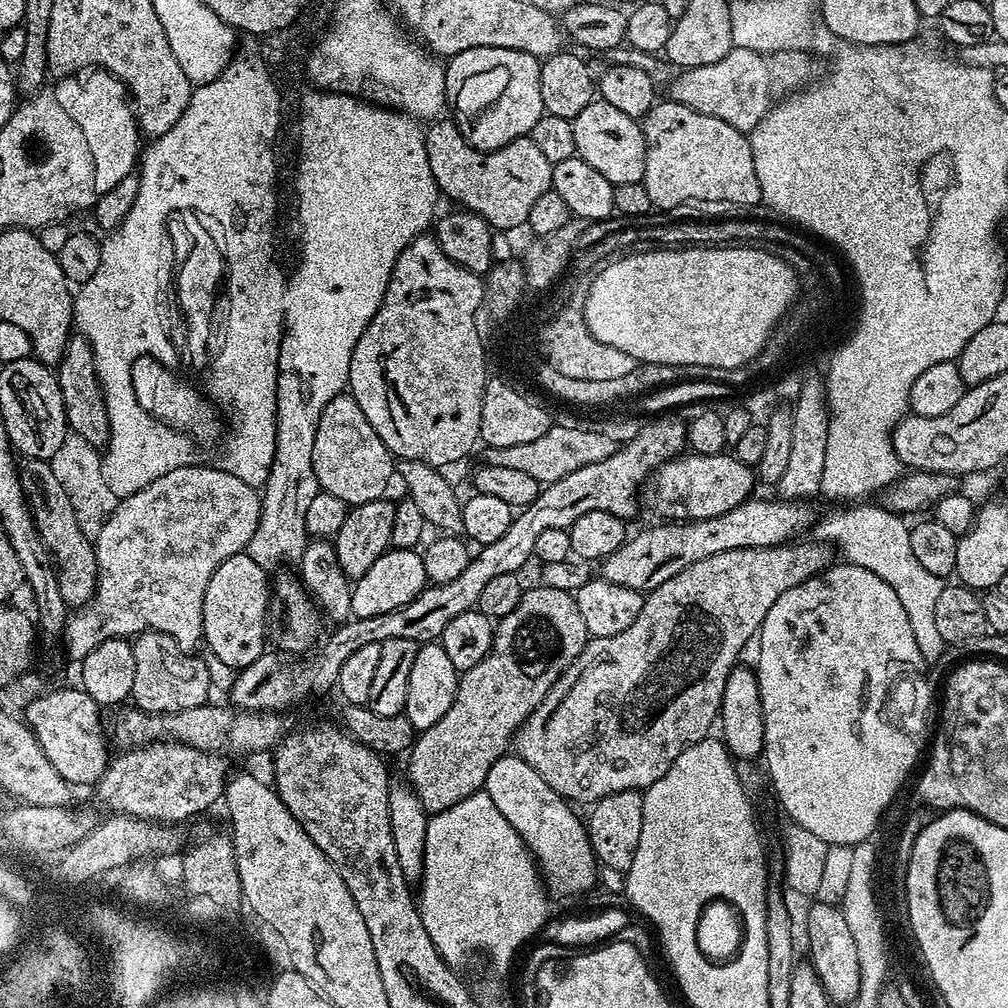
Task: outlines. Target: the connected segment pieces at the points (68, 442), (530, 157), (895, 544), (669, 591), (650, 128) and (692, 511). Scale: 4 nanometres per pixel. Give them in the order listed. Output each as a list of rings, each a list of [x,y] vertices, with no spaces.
[[[70,432],[59,447],[58,454],[52,456],[50,461],[50,474],[54,476],[70,498],[78,518],[79,528],[86,536],[94,540],[101,530],[102,524],[112,515],[119,504],[120,498],[109,488],[105,482],[103,459],[97,447],[91,445],[78,434]]]
[[[437,119],[433,123],[437,124],[432,129],[429,127],[424,137],[437,189],[457,200],[461,209],[477,212],[493,229],[527,225],[534,202],[551,189],[553,164],[528,136],[519,136],[498,148],[481,150],[469,144],[467,135],[455,119],[444,119]]]
[[[860,504],[857,508],[848,508],[845,512],[836,512],[828,521],[817,523],[814,532],[817,532],[821,541],[835,546],[845,561],[857,564],[870,574],[878,574],[906,609],[906,618],[910,618],[910,626],[914,629],[914,638],[918,638],[918,650],[922,650],[922,658],[926,662],[936,660],[946,651],[942,633],[934,623],[934,609],[938,597],[946,586],[941,577],[930,574],[918,566],[918,558],[914,558],[914,550],[910,550],[910,528],[903,524],[901,517],[887,507],[875,508],[872,504]]]
[[[804,542],[781,544],[779,548],[738,548],[731,549],[729,552],[714,554],[712,557],[702,558],[701,561],[694,562],[680,573],[674,574],[668,581],[662,582],[657,588],[649,591],[638,618],[630,626],[626,626],[626,630],[622,630],[622,634],[597,636],[589,639],[588,645],[584,647],[580,657],[574,661],[574,671],[571,673],[571,676],[573,675],[572,681],[565,686],[560,701],[552,708],[553,701],[551,699],[543,700],[528,715],[528,721],[516,730],[514,737],[515,755],[526,761],[542,777],[546,786],[553,788],[559,796],[564,797],[573,805],[591,806],[597,800],[602,800],[612,794],[640,792],[649,788],[654,782],[658,782],[658,778],[662,778],[662,774],[666,774],[666,770],[670,770],[670,766],[674,766],[674,758],[678,758],[678,754],[682,754],[682,750],[694,746],[694,742],[709,739],[711,732],[708,731],[714,728],[720,714],[722,698],[726,690],[726,678],[730,676],[733,668],[737,667],[739,660],[736,659],[739,658],[740,651],[751,640],[753,643],[770,606],[774,606],[774,602],[778,602],[778,598],[782,598],[782,594],[786,594],[786,590],[821,575],[829,567],[830,561],[833,559],[833,557],[831,558],[833,549],[827,543],[800,543]]]
[[[664,98],[653,104],[643,117],[644,145],[646,146],[646,170],[643,183],[650,194],[653,209],[676,208],[687,200],[717,200],[720,204],[741,204],[752,208],[762,200],[760,179],[754,170],[752,141],[734,126],[706,114],[698,114],[686,106]]]
[[[686,454],[681,455],[679,458],[671,459],[669,462],[661,465],[661,467],[656,470],[654,474],[654,481],[656,480],[656,500],[660,504],[668,503],[672,504],[675,500],[681,500],[684,503],[684,508],[689,512],[691,519],[695,520],[704,520],[714,518],[716,515],[726,514],[727,511],[734,510],[739,504],[745,503],[753,495],[752,492],[752,476],[754,480],[754,472],[749,465],[743,464],[736,460],[735,455],[732,454],[721,454],[719,456],[697,456],[695,454]]]

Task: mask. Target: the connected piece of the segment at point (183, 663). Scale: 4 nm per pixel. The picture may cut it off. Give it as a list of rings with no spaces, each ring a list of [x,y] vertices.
[[[145,630],[135,637],[132,649],[136,655],[136,674],[134,676],[134,686],[132,687],[131,699],[136,700],[135,707],[139,711],[145,714],[175,714],[178,712],[185,712],[186,710],[194,710],[195,708],[201,708],[204,704],[209,703],[210,697],[208,696],[212,692],[212,676],[208,673],[208,668],[200,660],[195,660],[195,655],[189,654],[185,649],[179,648],[176,644],[176,640],[172,636],[167,636],[164,632],[153,632],[151,630]]]

